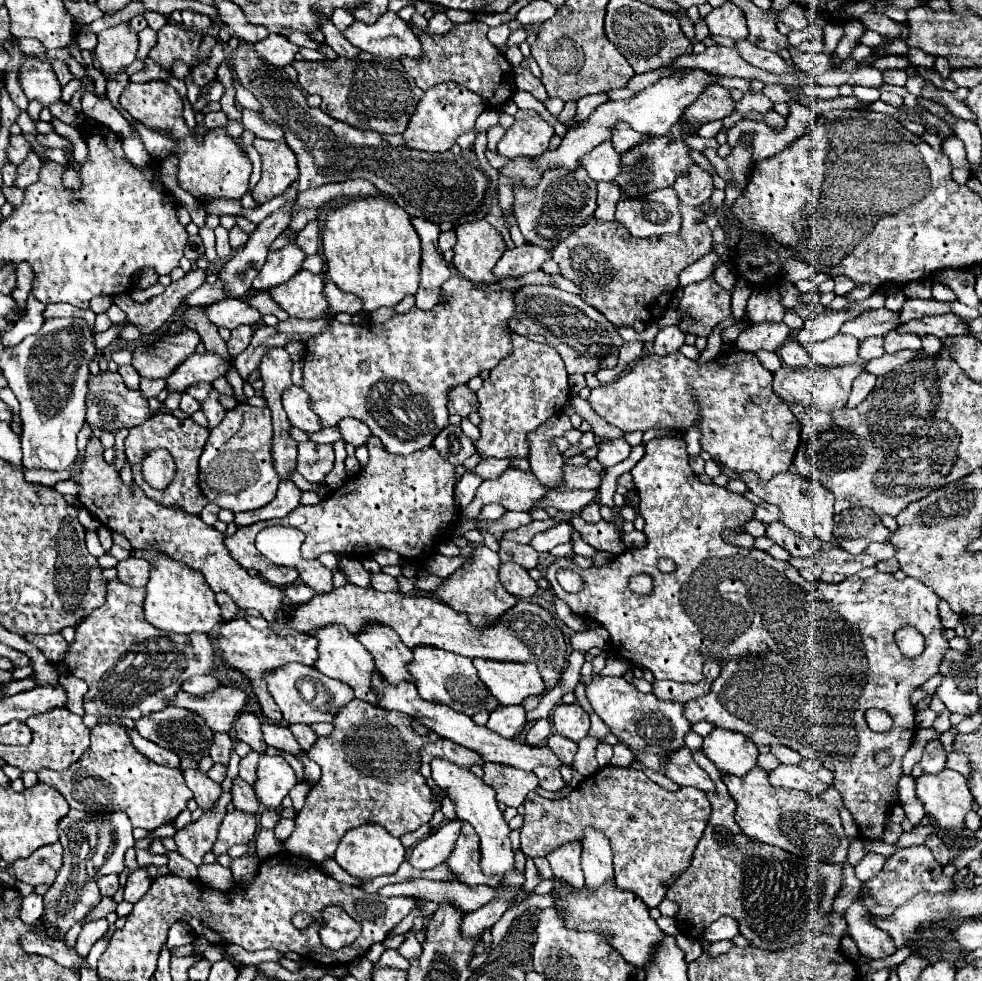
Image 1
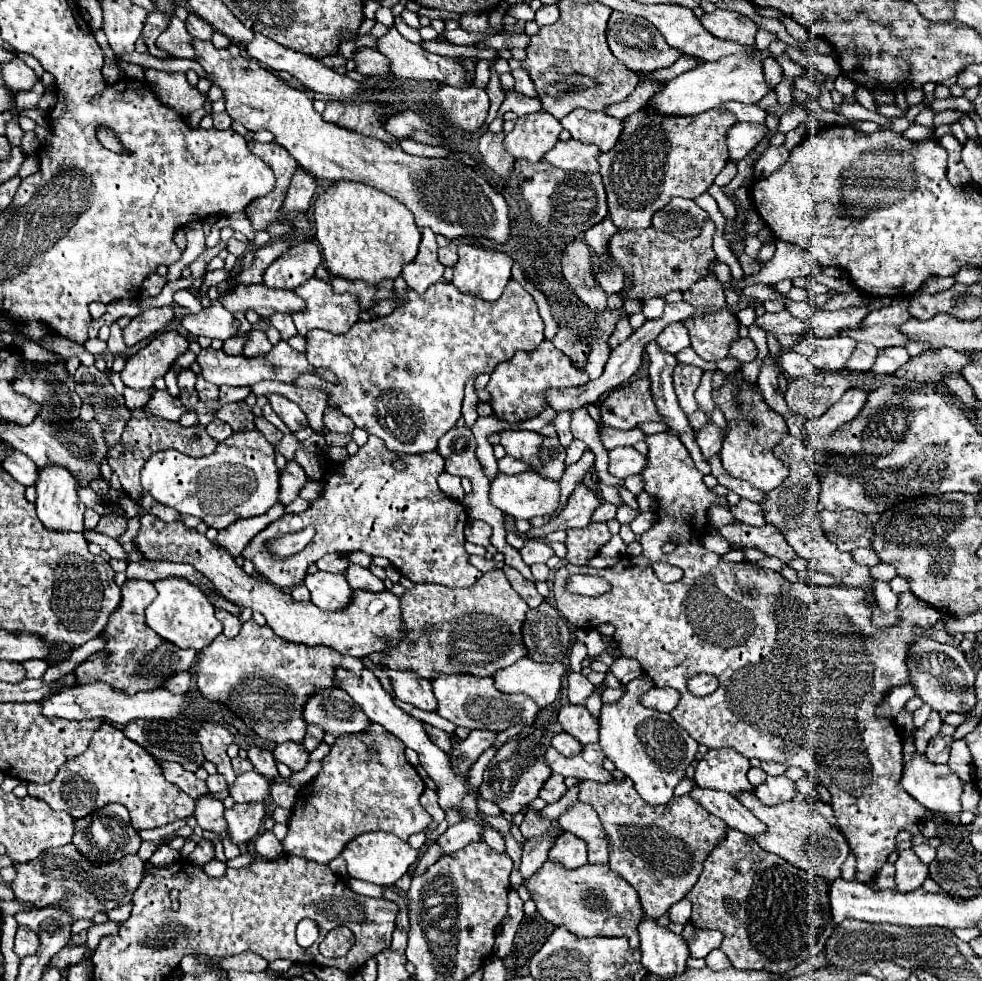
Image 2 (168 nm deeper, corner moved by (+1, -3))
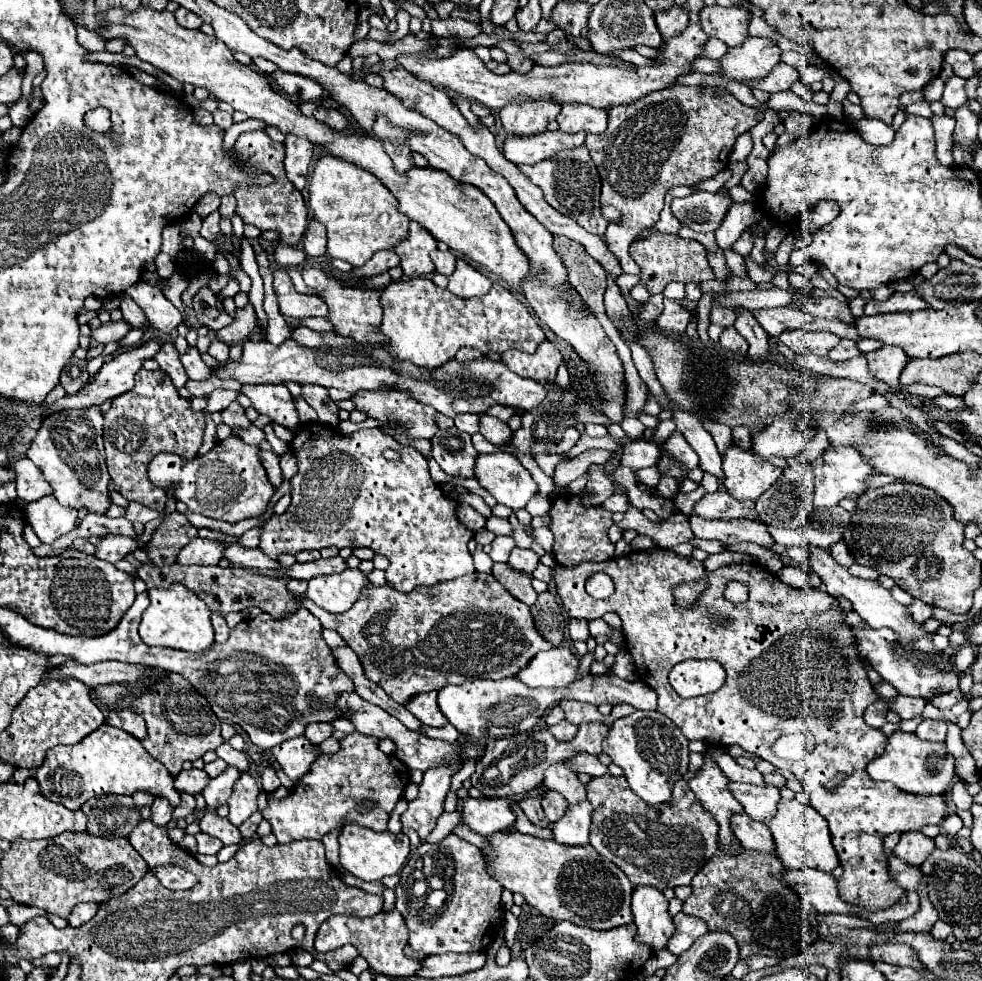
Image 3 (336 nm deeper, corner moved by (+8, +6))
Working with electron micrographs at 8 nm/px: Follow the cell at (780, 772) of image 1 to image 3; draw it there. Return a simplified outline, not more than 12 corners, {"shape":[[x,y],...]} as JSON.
{"shape":[[731,782],[729,788],[753,820],[775,816],[777,786]]}

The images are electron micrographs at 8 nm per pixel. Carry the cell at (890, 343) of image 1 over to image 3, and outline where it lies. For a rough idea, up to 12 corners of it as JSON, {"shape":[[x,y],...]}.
{"shape":[[899,346],[867,352],[869,372],[891,388],[909,358]]}

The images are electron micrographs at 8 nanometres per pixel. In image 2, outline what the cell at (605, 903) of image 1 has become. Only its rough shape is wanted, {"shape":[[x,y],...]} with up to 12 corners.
{"shape":[[544,863],[524,881],[538,913],[578,937],[628,937],[638,893],[608,865]]}

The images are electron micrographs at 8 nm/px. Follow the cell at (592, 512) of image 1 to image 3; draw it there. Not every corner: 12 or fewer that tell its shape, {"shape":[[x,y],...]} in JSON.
{"shape":[[625,492],[613,494],[603,502],[611,512],[627,512],[629,498]]}

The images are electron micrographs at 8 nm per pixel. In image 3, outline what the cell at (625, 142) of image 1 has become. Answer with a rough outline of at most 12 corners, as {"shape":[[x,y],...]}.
{"shape":[[573,102],[563,104],[561,132],[599,134],[607,112]]}

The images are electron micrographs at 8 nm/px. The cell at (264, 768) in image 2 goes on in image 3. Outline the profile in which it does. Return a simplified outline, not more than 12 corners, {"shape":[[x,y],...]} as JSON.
{"shape":[[263,770],[261,784],[267,794],[281,786],[275,770]]}

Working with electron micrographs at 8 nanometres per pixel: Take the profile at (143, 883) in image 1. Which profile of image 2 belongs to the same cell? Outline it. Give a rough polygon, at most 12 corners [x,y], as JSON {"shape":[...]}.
{"shape":[[132,901],[108,911],[112,921],[124,921],[132,913]]}

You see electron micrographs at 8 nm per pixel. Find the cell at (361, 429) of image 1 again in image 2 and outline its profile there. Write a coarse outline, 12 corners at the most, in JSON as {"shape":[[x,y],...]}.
{"shape":[[334,409],[324,411],[324,425],[350,435],[356,427],[350,417]]}

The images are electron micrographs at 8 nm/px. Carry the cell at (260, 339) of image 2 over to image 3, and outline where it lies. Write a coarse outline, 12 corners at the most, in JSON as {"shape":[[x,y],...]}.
{"shape":[[251,304],[237,308],[233,322],[217,338],[233,346],[245,342],[257,326]]}

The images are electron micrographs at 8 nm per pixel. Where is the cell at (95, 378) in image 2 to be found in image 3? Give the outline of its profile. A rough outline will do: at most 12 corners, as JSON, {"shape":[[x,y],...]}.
{"shape":[[71,358],[61,374],[61,386],[75,394],[89,382],[87,362]]}

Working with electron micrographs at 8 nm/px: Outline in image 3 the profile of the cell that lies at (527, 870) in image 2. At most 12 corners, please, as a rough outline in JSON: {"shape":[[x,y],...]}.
{"shape":[[553,790],[543,796],[543,812],[551,822],[557,822],[567,800]]}

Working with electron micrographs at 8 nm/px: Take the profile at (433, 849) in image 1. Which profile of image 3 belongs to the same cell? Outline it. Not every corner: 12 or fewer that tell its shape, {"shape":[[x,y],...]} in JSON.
{"shape":[[509,798],[463,800],[463,820],[489,836],[513,826]]}

